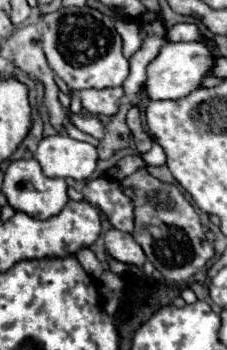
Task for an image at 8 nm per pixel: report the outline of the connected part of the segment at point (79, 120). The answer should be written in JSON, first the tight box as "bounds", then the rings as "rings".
{"bounds":[71,114,105,140],"rings":[[[71,114],[71,122],[73,122],[79,130],[91,134],[91,136],[97,138],[97,140],[101,140],[101,138],[105,136],[105,128],[103,128],[103,124],[101,124],[97,118],[93,118],[93,116],[85,116],[85,114],[75,116],[75,114]]]}

